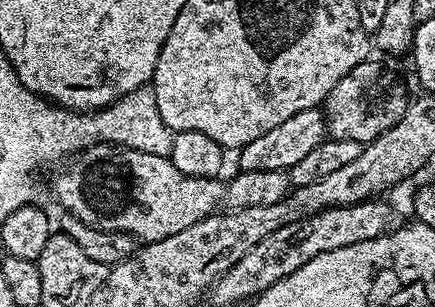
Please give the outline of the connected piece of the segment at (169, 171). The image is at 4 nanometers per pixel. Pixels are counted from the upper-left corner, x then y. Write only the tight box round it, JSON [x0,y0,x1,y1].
[52,142,226,244]

